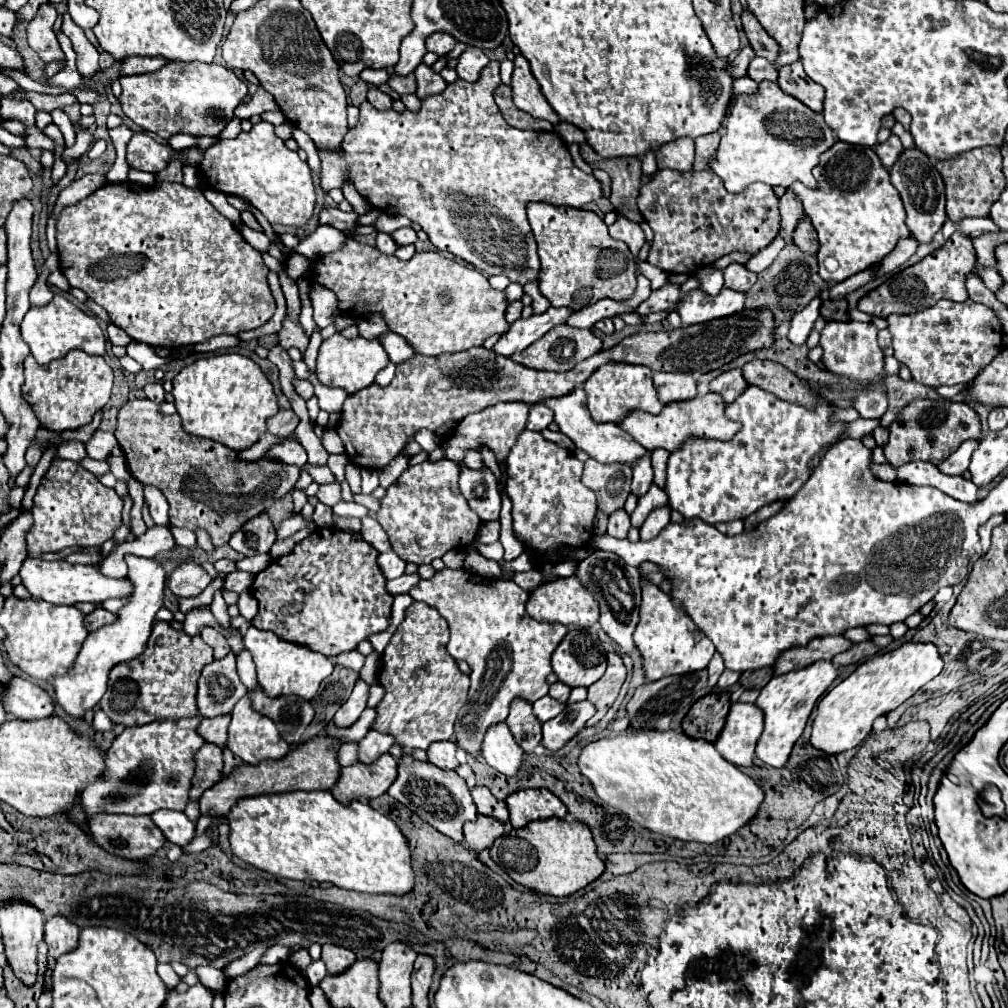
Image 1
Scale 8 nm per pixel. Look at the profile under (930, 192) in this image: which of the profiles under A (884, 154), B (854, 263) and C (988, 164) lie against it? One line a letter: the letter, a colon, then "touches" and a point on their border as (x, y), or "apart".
A: touches (897, 160)
B: touches (901, 201)
C: touches (944, 188)

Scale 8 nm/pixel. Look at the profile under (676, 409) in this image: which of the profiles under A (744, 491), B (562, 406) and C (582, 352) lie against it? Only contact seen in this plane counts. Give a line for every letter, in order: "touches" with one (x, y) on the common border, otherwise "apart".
A: touches (713, 439)
B: touches (632, 437)
C: apart

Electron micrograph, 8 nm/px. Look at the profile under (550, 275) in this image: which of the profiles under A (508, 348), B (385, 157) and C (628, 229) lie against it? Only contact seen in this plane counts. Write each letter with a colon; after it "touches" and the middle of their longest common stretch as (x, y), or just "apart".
A: touches (562, 306)
B: touches (545, 203)
C: touches (621, 241)

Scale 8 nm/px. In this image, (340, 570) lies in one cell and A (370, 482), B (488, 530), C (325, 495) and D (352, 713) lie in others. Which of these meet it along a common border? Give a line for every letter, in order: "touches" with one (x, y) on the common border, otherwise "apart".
A: apart
B: apart
C: apart
D: apart

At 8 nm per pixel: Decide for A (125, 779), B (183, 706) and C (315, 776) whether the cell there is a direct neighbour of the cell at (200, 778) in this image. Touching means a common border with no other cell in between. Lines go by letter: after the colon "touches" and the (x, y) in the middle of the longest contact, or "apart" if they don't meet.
A: touches (193, 775)
B: apart
C: touches (203, 792)

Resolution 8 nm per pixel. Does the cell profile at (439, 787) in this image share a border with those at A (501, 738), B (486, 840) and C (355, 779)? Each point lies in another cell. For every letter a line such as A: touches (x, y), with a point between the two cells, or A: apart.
A: apart
B: touches (464, 825)
C: touches (396, 776)

